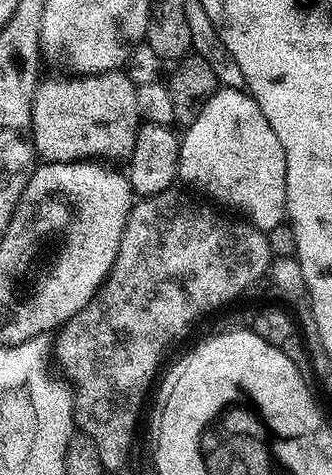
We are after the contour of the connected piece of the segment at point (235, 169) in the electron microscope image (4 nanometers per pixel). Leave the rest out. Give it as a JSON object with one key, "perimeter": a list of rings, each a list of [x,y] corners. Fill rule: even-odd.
{"perimeter":[[[221,87],[213,92],[212,97],[202,106],[194,122],[183,129],[180,142],[181,181],[193,184],[200,192],[209,196],[209,201],[233,208],[247,223],[253,224],[261,232],[267,233],[274,226],[285,223],[288,207],[286,206],[286,154],[282,142],[270,130],[266,114],[258,106],[253,96],[238,88]]]}

